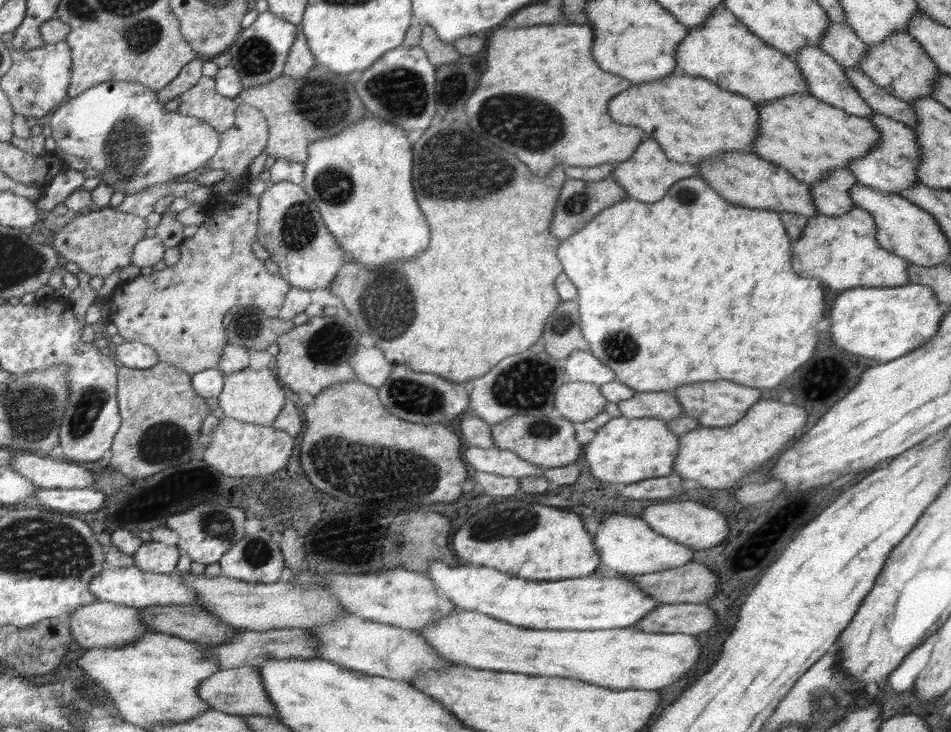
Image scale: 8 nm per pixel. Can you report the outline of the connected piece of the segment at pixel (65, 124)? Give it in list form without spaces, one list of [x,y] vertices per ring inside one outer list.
[[[102,82],[93,86],[55,108],[48,123],[52,129],[51,137],[56,142],[53,153],[58,158],[63,159],[64,154],[82,157],[103,174],[100,182],[111,186],[114,192],[125,192],[126,195],[142,192],[156,184],[168,184],[192,177],[200,166],[210,162],[223,140],[223,134],[202,118],[180,114],[178,111],[167,113],[156,91],[139,82]]]

